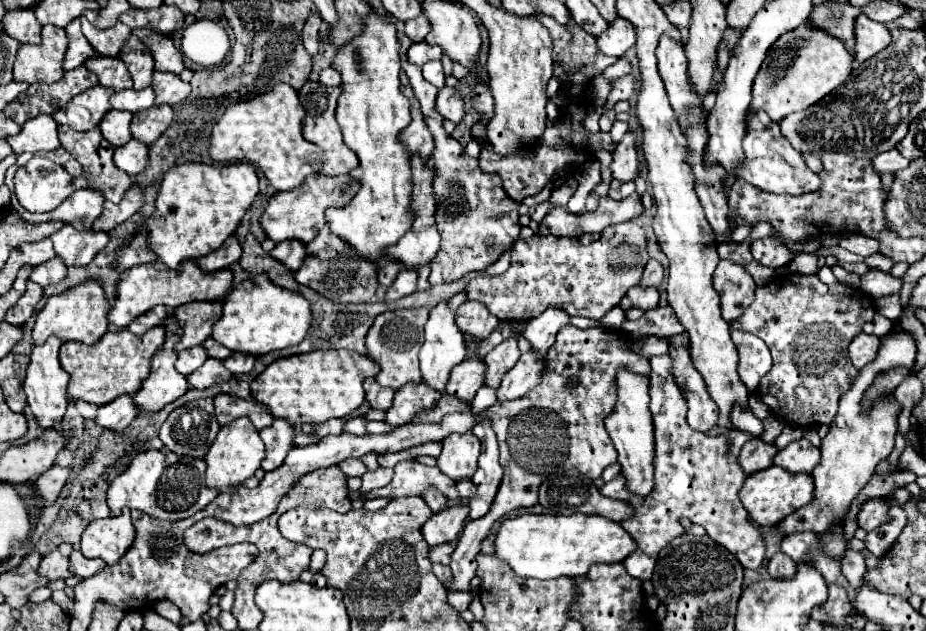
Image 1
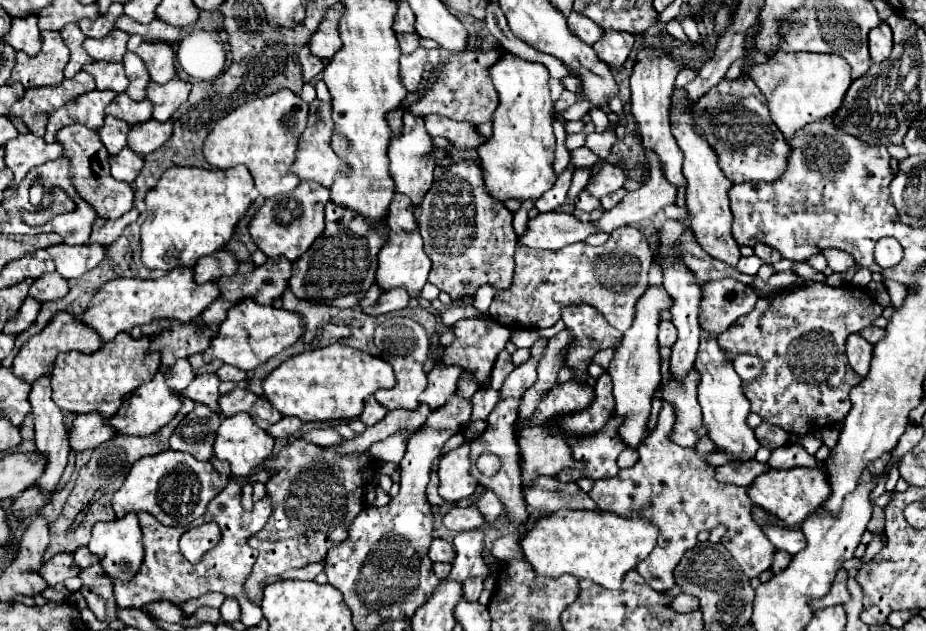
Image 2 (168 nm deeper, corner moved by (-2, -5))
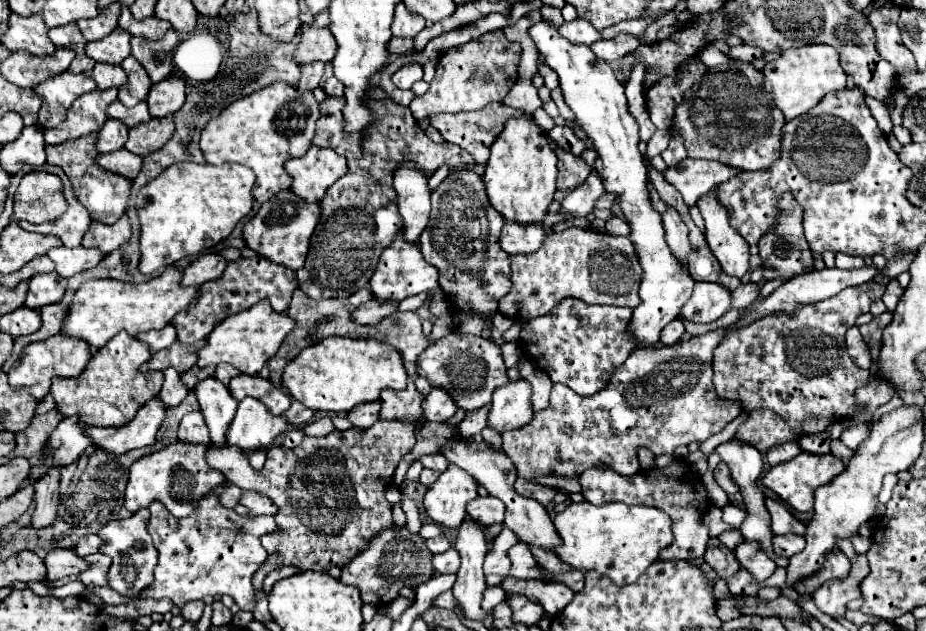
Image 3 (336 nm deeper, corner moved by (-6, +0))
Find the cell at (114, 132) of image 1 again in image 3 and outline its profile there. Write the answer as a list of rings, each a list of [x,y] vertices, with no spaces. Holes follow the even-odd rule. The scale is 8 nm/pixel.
[[[108,119],[98,133],[96,151],[100,155],[104,155],[104,153],[110,153],[110,151],[122,149],[126,139],[128,139],[128,127],[118,119]]]

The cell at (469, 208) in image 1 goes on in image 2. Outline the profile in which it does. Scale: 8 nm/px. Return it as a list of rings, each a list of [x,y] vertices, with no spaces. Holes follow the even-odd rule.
[[[458,160],[448,166],[438,166],[434,172],[432,188],[426,192],[418,212],[420,234],[424,238],[424,250],[432,260],[430,282],[446,292],[450,298],[460,298],[464,294],[474,294],[482,284],[494,284],[504,290],[512,284],[514,276],[514,250],[518,246],[518,236],[512,228],[514,214],[504,208],[484,186],[484,170],[476,160]]]

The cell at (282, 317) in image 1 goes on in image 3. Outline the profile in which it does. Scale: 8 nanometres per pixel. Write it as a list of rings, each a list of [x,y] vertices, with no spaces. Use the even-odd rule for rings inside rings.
[[[260,301],[250,309],[238,311],[236,315],[228,315],[224,321],[220,321],[214,327],[212,335],[208,335],[206,345],[198,351],[196,365],[208,367],[208,365],[230,363],[240,373],[256,375],[266,365],[266,361],[276,355],[278,347],[282,345],[284,337],[292,331],[292,327],[294,327],[294,321],[286,313],[276,313],[268,301]]]

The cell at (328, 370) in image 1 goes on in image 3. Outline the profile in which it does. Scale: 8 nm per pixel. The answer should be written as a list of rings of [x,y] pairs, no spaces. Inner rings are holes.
[[[328,337],[320,343],[300,351],[300,355],[290,361],[284,369],[284,387],[290,389],[290,395],[314,411],[332,411],[348,413],[352,407],[368,401],[378,401],[382,389],[404,389],[406,387],[406,369],[398,349],[376,339],[348,339],[348,337]]]

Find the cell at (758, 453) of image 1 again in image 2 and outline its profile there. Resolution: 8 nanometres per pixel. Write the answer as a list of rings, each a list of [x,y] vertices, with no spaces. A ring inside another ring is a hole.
[[[746,460],[746,462],[730,462],[726,466],[716,468],[716,480],[720,482],[730,482],[730,484],[740,484],[748,488],[756,476],[768,472],[768,464],[762,464],[758,460]]]

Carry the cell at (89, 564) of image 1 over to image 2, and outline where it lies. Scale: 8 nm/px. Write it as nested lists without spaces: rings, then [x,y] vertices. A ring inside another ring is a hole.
[[[82,546],[82,548],[78,548],[78,550],[74,552],[74,562],[76,562],[76,566],[82,568],[82,570],[84,570],[84,568],[90,568],[90,566],[94,566],[94,564],[98,564],[96,556],[92,556],[86,546]]]

